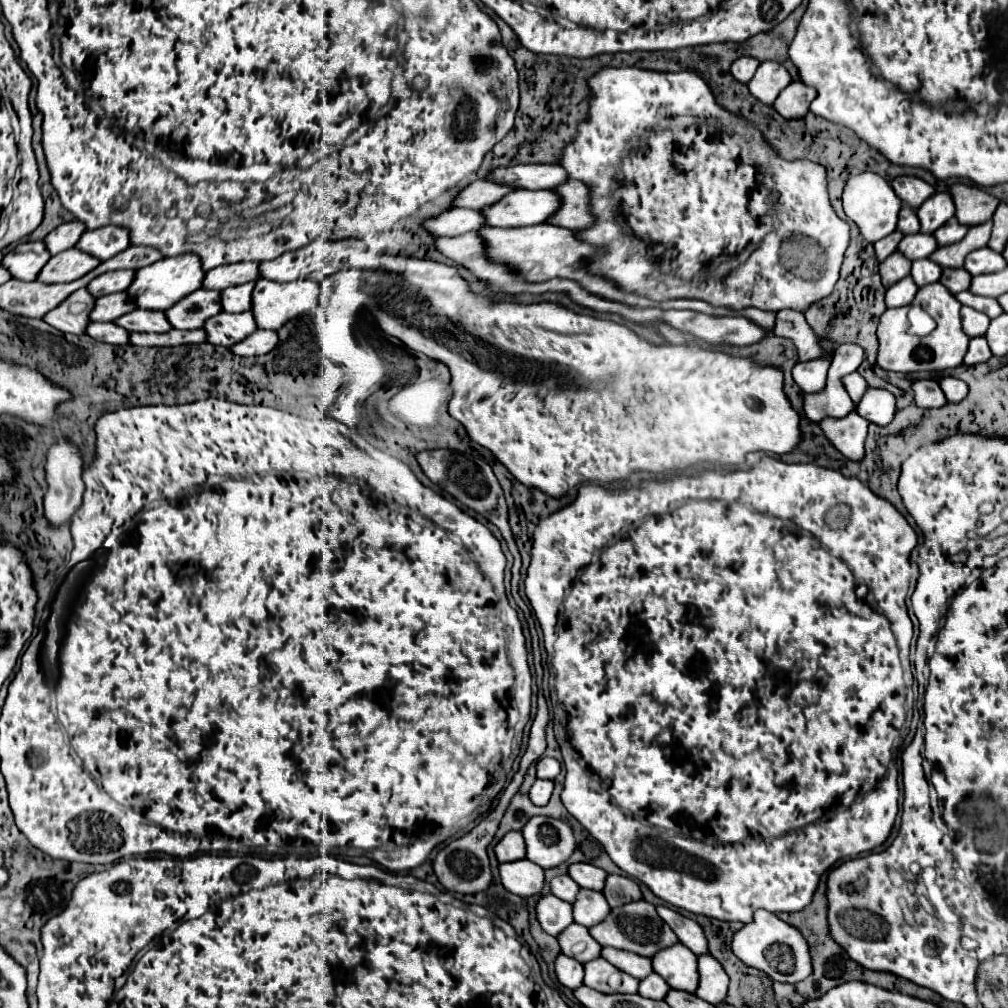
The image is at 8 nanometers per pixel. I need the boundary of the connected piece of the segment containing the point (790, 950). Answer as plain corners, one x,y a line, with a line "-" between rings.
756,910
754,920
738,930
732,938
732,952
748,966
754,966
766,972
770,978
778,982
796,984
812,974
812,958
808,950
808,942
802,932
784,920
780,920
774,912

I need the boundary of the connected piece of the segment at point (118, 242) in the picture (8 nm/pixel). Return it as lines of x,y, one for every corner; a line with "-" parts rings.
104,226
98,230
88,230
76,244
76,248
96,256
98,260
108,260
118,252
126,250
128,246
130,246
128,230
120,226

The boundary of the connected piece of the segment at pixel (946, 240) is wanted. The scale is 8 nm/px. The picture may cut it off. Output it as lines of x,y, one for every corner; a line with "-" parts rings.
950,218
950,222
946,222
938,232
934,232
934,236
938,238
940,246
948,246
948,244
956,244
960,242
968,232
968,226
960,224
956,218

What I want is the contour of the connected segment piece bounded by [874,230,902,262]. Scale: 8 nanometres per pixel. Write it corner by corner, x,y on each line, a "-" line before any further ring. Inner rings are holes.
896,230
896,232
892,232
892,234
888,234
886,238
878,240
878,242
874,244
878,260
882,262
882,260
886,260
890,254
894,254
894,252
898,250
898,242
900,242
900,240
902,240
902,234
900,234
898,230

